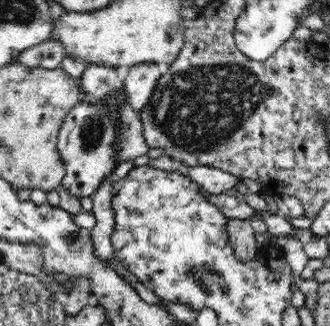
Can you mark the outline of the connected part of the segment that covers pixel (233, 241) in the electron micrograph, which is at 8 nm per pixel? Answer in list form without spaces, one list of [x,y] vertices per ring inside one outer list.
[[[227,217],[225,226],[228,232],[228,241],[234,248],[236,257],[243,262],[255,258],[261,244],[260,238],[252,227],[252,222],[249,219]]]

